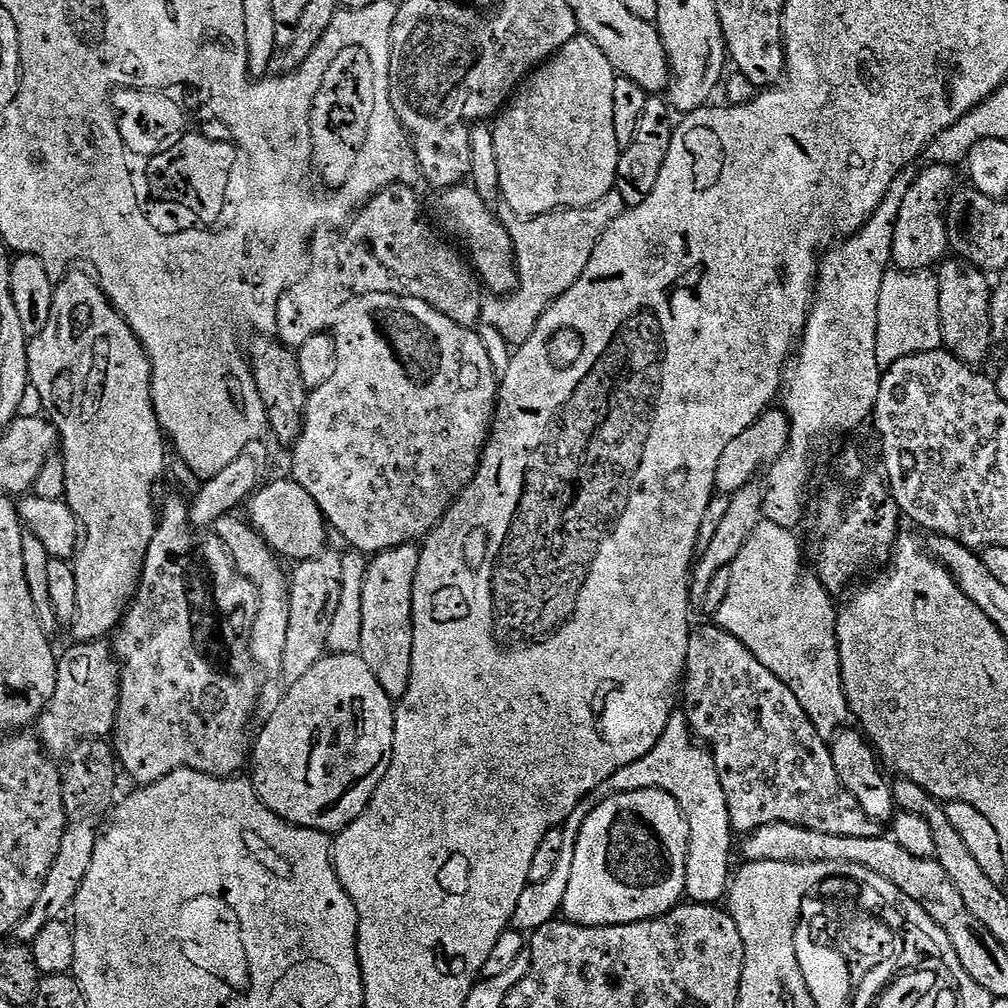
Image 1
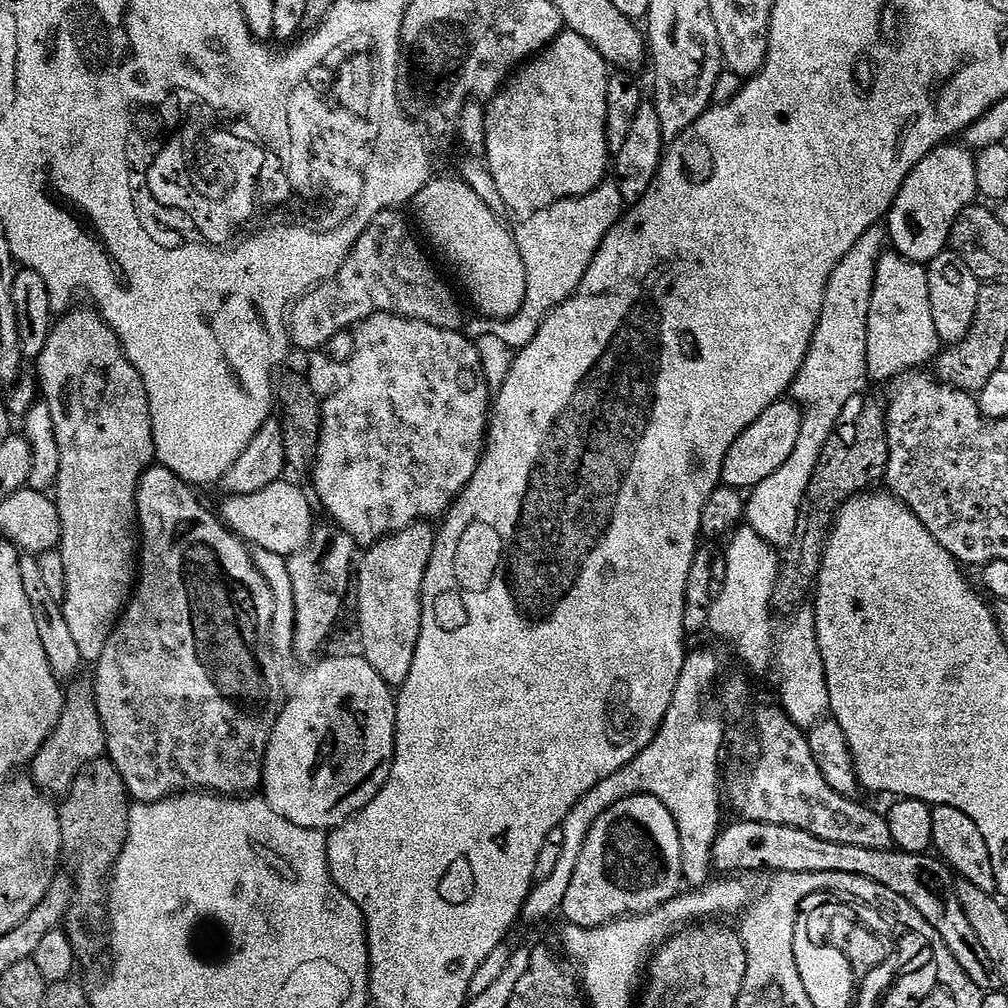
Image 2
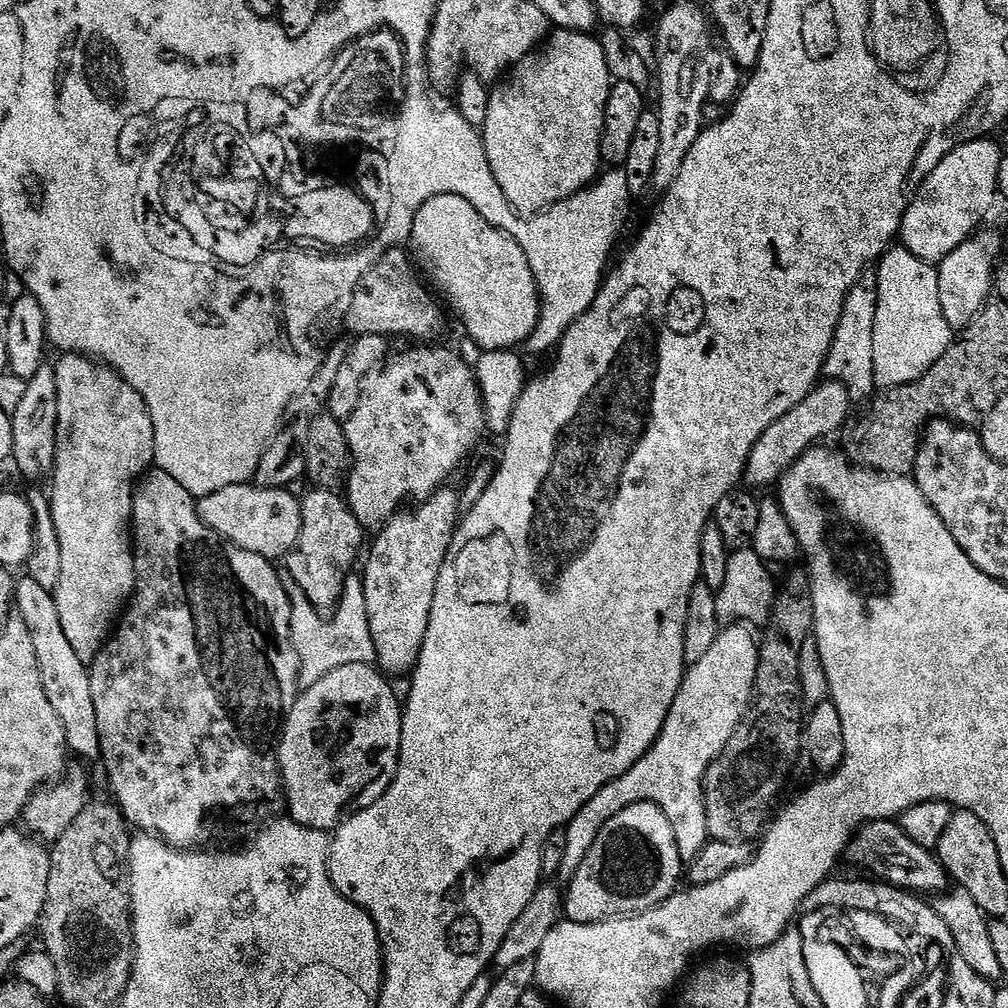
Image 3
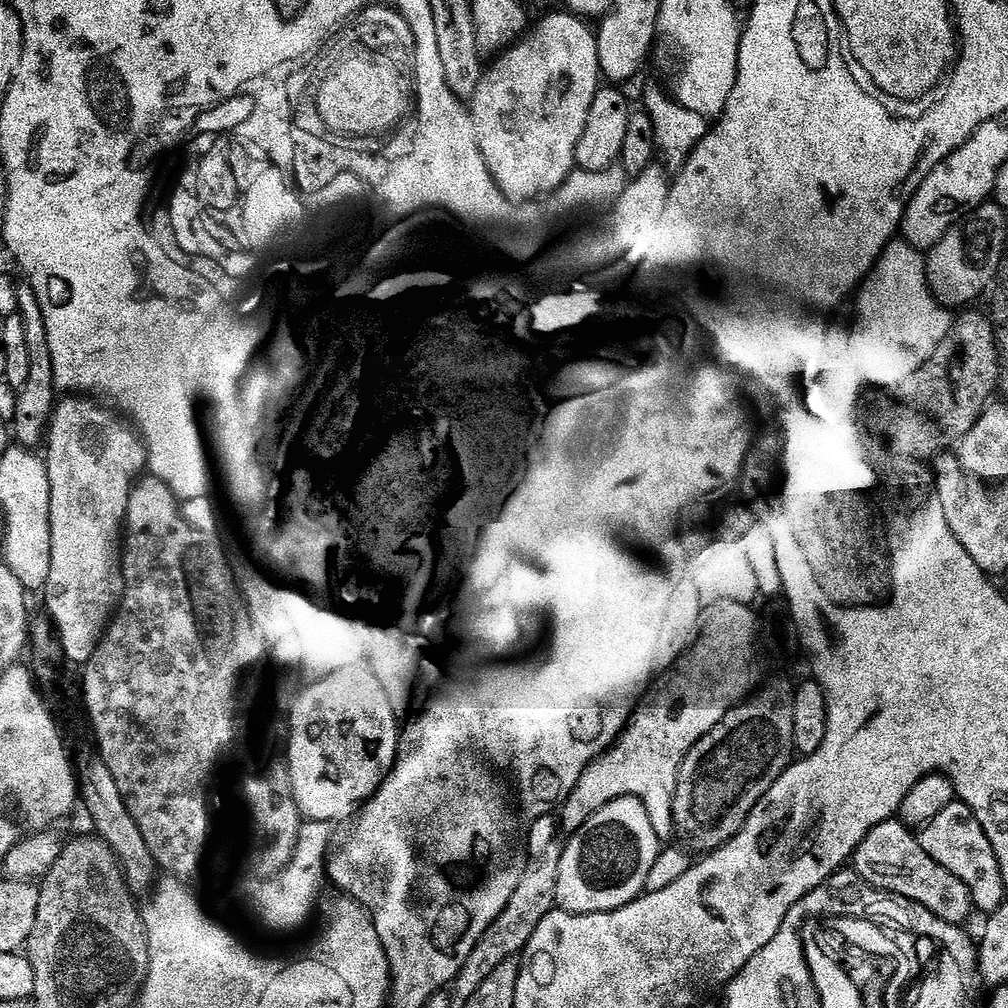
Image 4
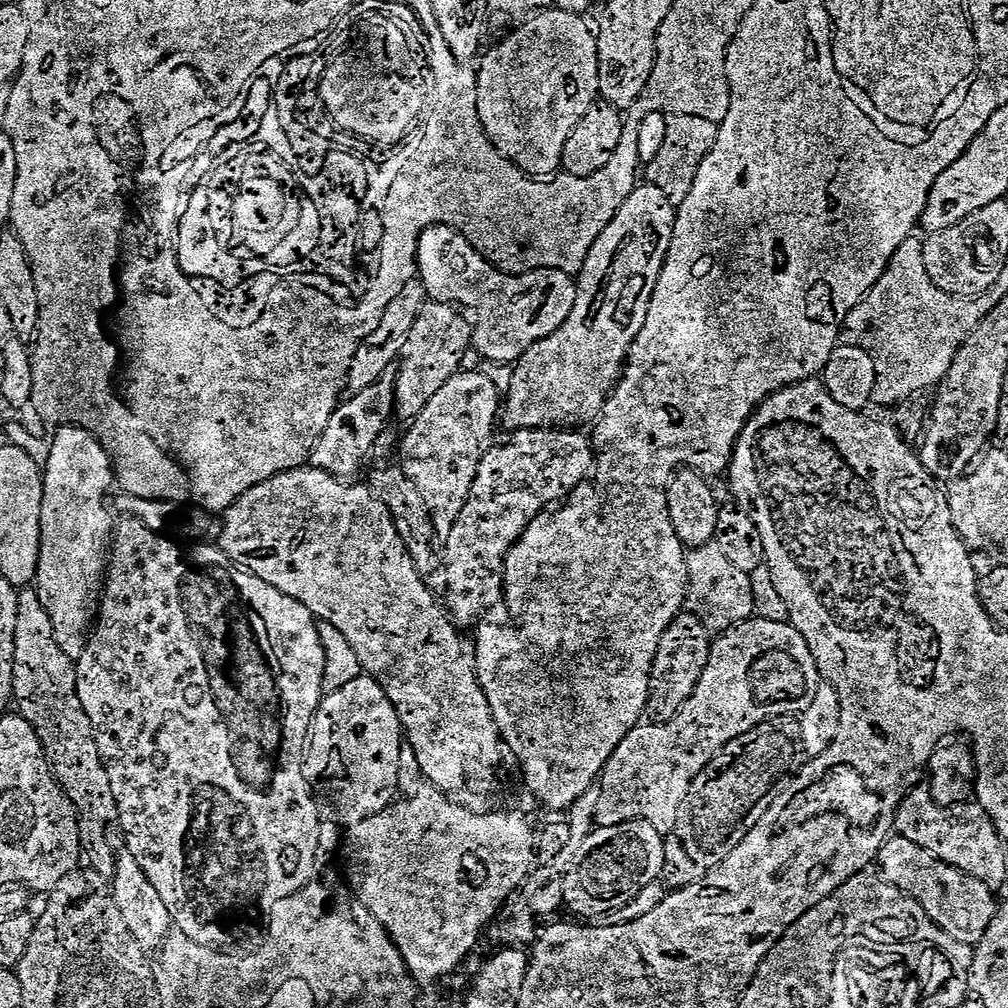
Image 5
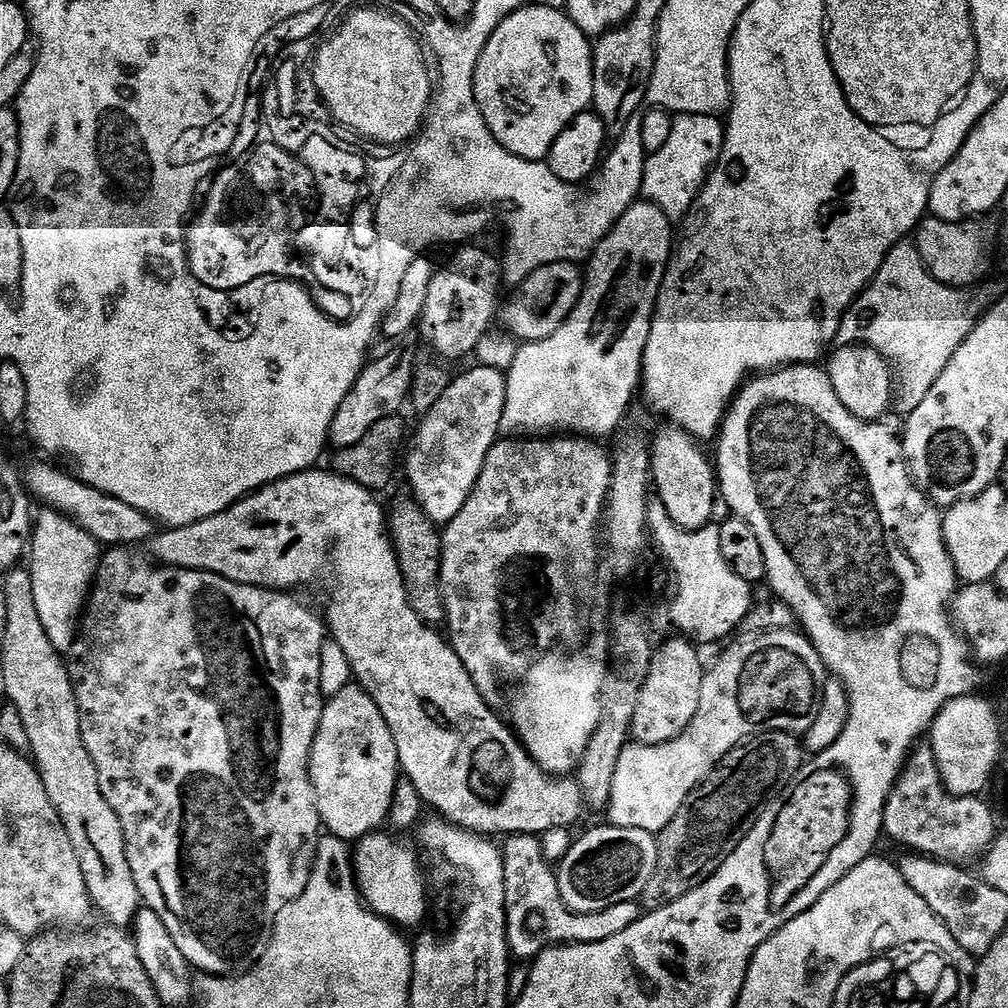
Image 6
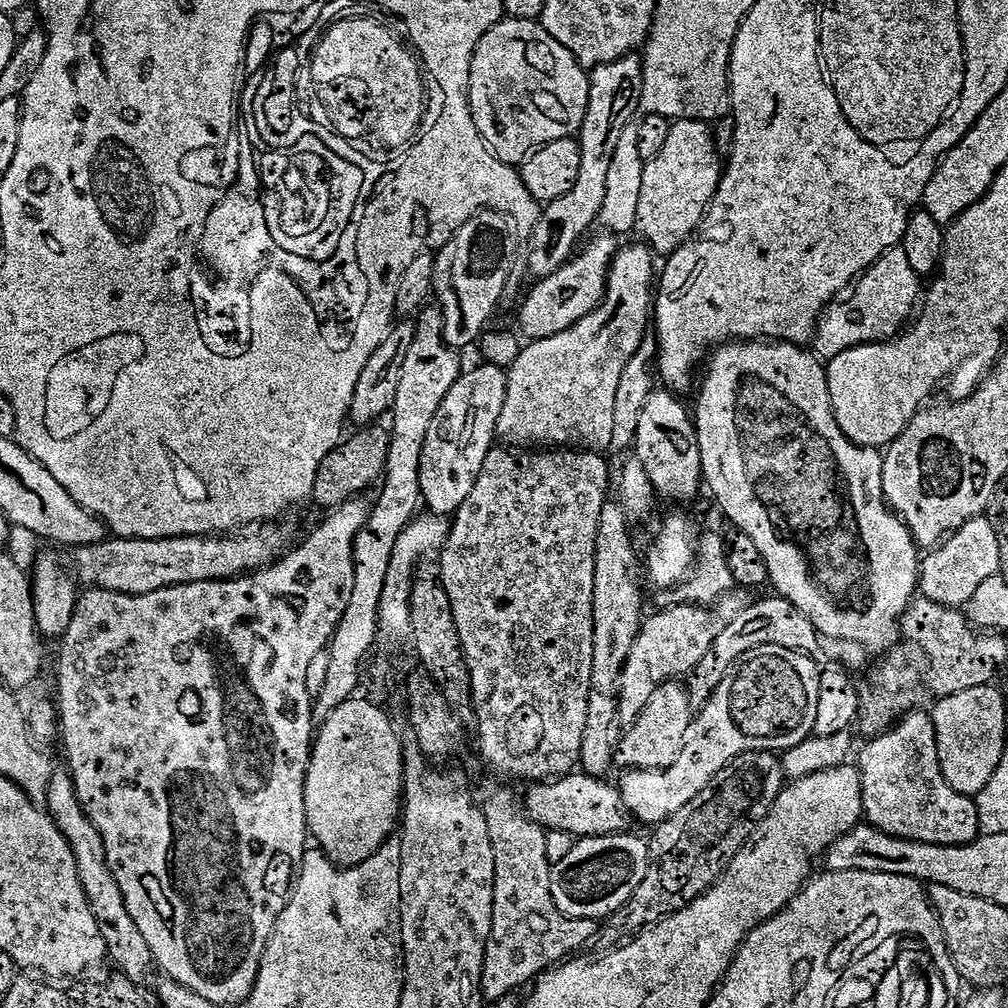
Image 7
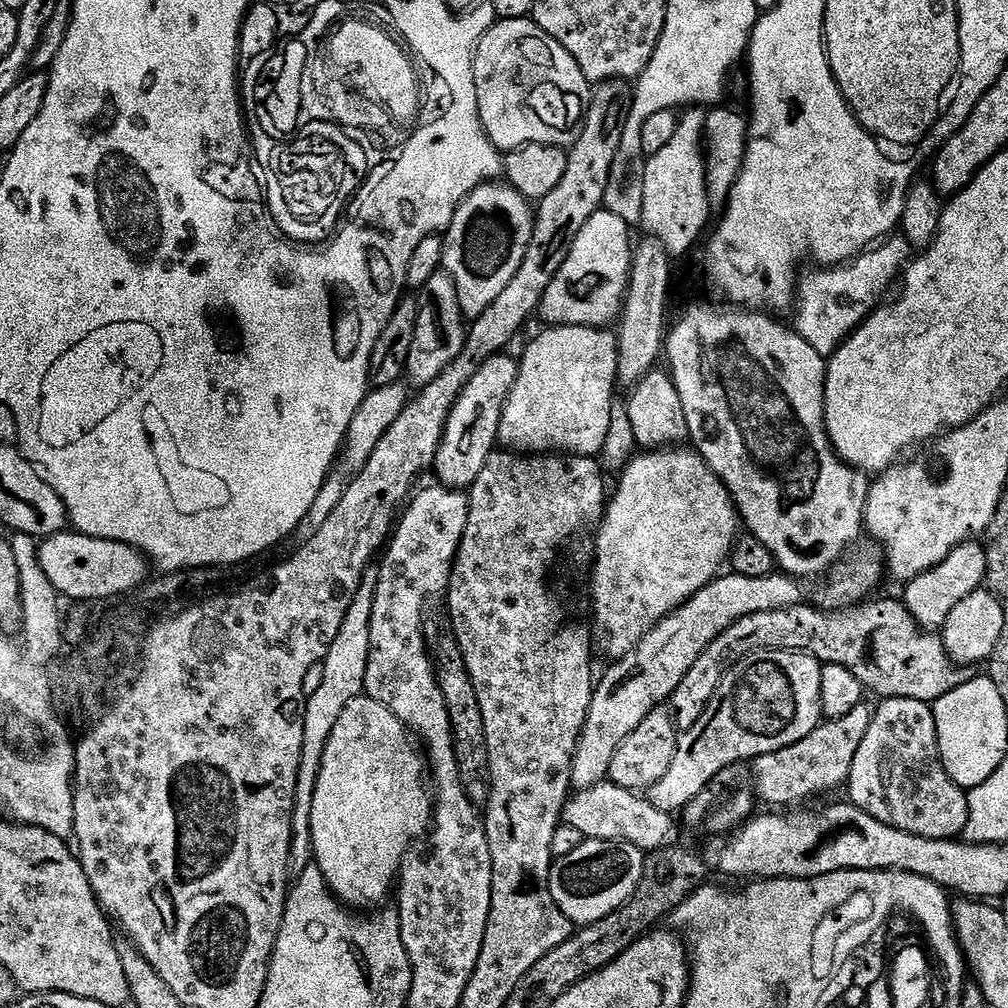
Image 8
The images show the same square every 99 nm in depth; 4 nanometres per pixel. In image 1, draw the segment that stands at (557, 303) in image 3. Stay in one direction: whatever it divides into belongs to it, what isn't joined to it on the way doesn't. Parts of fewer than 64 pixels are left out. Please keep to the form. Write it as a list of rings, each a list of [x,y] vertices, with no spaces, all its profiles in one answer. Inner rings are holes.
[[[613,190],[610,194],[606,194],[606,198],[602,198],[588,208],[566,208],[559,212],[551,212],[531,218],[509,219],[506,227],[516,251],[516,269],[520,275],[520,285],[513,292],[508,293],[507,296],[492,294],[487,297],[486,302],[481,303],[480,314],[483,323],[498,330],[505,342],[511,346],[519,346],[527,342],[530,334],[534,334],[534,330],[538,326],[540,315],[560,295],[566,290],[570,290],[570,286],[574,286],[574,282],[578,282],[578,278],[586,270],[586,266],[590,262],[598,242],[604,236],[608,225],[617,220],[624,211],[626,211],[626,207],[622,194]]]

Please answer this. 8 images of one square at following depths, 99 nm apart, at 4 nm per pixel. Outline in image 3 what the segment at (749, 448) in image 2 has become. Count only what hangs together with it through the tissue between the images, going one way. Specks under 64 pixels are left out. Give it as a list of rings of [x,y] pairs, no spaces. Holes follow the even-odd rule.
[[[828,382],[825,388],[819,388],[809,392],[806,399],[794,405],[784,416],[779,416],[756,439],[742,473],[745,481],[748,479],[752,484],[779,481],[780,477],[792,467],[797,457],[803,455],[817,442],[823,441],[820,440],[823,436],[828,436],[831,432],[839,433],[843,429],[844,421],[850,415],[848,389],[839,382]]]

